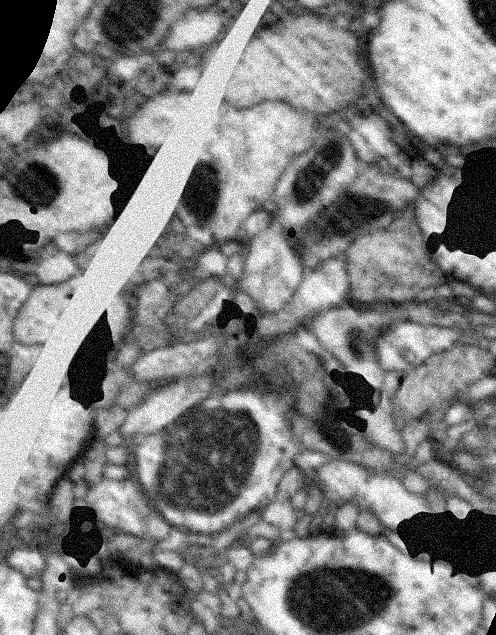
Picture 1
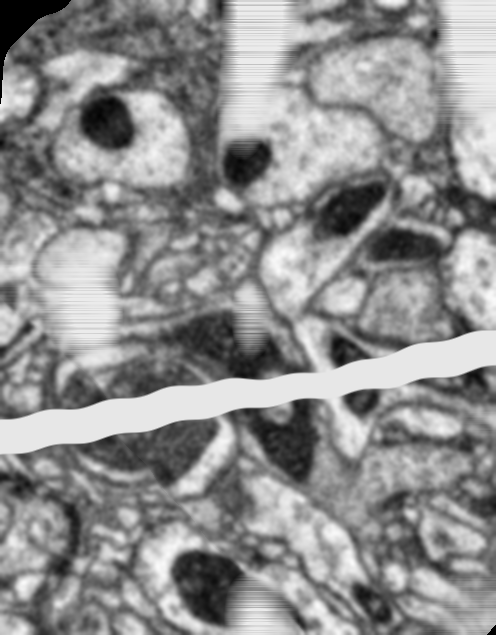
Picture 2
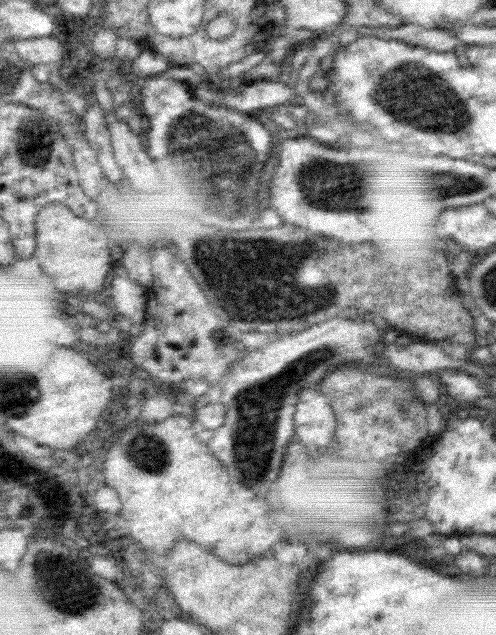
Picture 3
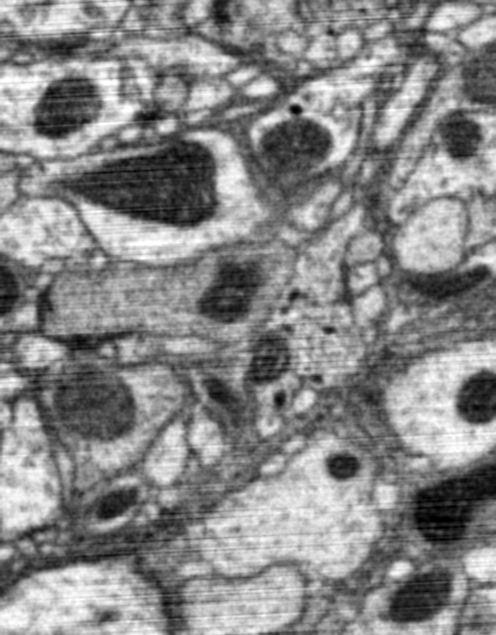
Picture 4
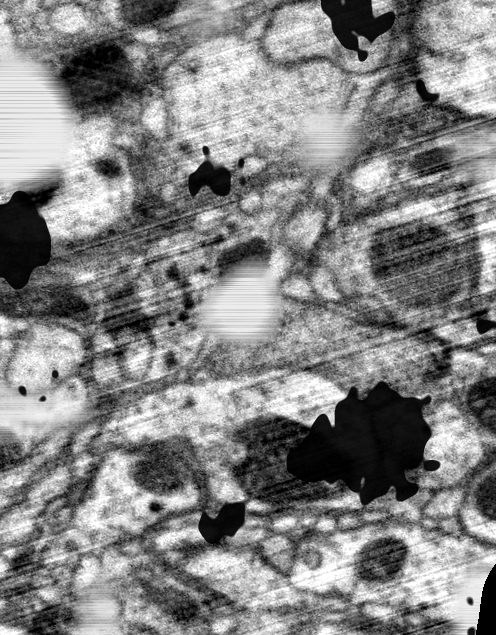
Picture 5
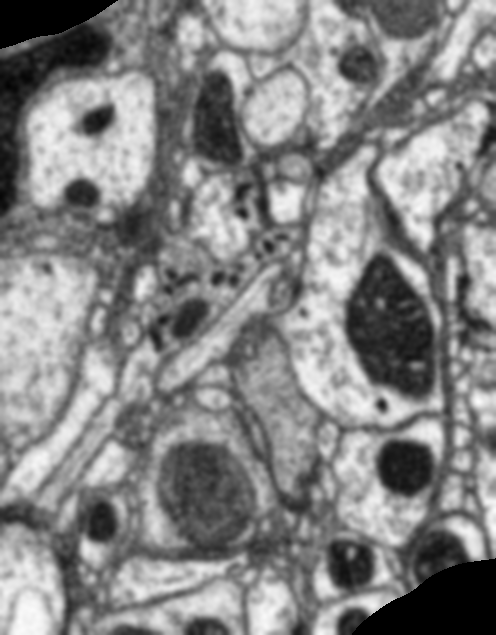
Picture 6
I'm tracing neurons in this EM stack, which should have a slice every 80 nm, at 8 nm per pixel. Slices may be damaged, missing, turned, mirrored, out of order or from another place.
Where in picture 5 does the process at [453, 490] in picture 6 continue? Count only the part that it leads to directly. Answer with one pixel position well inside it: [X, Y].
[444, 503]

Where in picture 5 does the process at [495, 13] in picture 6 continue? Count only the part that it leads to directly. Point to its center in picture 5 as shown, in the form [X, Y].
[16, 527]

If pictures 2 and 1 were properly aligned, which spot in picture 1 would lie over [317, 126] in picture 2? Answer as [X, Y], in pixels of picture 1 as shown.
[254, 123]

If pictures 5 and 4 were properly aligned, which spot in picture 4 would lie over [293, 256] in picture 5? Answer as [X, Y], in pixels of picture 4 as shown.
[216, 388]

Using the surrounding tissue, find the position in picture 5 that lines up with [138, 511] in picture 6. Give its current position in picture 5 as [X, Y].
[432, 194]

